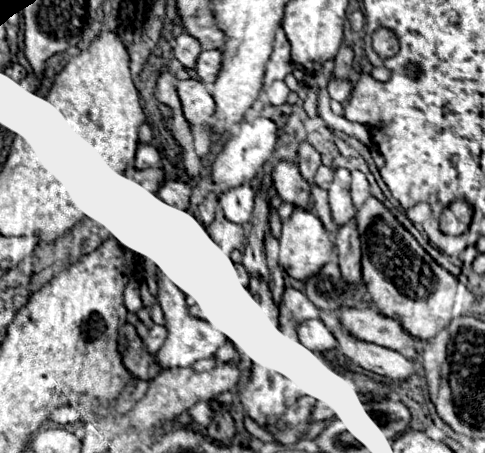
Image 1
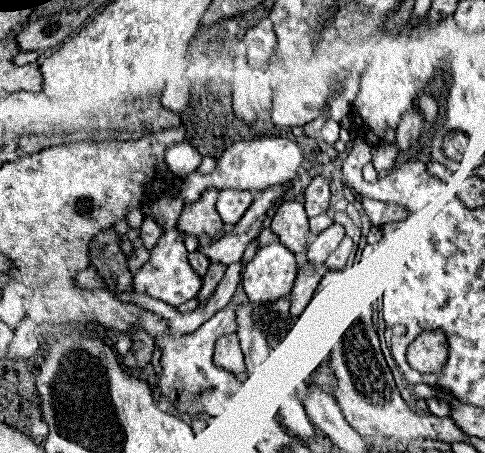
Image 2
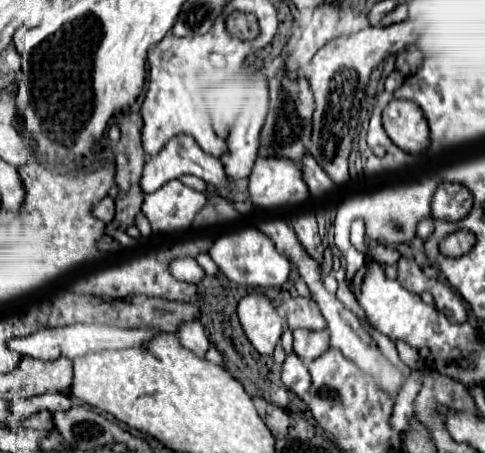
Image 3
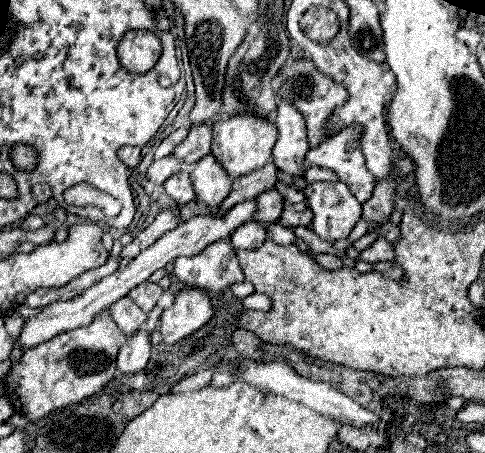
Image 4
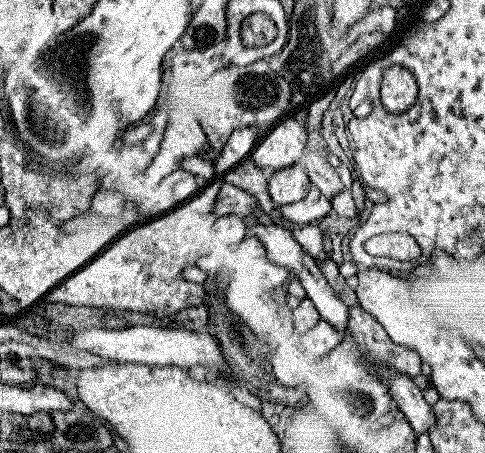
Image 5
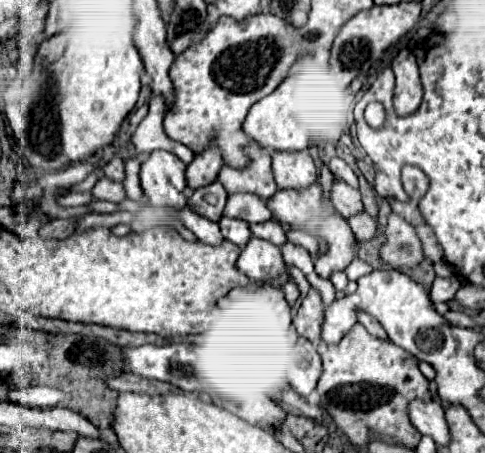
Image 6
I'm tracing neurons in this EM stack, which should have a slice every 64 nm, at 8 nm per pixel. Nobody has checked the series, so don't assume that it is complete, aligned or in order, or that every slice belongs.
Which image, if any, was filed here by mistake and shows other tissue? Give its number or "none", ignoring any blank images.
none

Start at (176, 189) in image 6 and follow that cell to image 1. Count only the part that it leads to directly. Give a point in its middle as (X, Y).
(189, 339)

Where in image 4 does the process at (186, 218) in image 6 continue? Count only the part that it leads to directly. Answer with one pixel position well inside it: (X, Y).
(278, 233)

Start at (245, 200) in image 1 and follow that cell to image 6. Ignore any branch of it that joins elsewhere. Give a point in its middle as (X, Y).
(238, 233)

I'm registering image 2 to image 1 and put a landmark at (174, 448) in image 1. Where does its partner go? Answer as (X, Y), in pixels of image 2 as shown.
(86, 360)

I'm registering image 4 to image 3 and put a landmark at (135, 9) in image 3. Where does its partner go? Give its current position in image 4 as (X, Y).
(423, 51)

